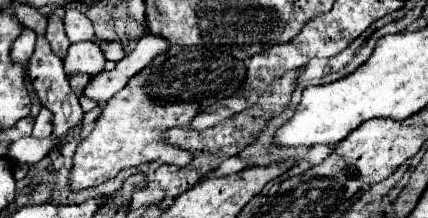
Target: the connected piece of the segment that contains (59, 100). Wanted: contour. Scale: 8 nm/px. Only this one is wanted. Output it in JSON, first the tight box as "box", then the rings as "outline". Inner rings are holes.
{"box":[29,35,83,137],"outline":[[[37,35],[37,43],[35,43],[35,53],[29,61],[29,77],[31,83],[37,91],[37,95],[41,97],[41,105],[47,107],[53,113],[53,135],[61,137],[67,129],[75,127],[77,123],[81,123],[83,119],[83,109],[77,101],[77,97],[71,95],[71,87],[67,81],[67,75],[63,71],[63,61],[53,53],[49,41],[45,39],[45,35]]]}

